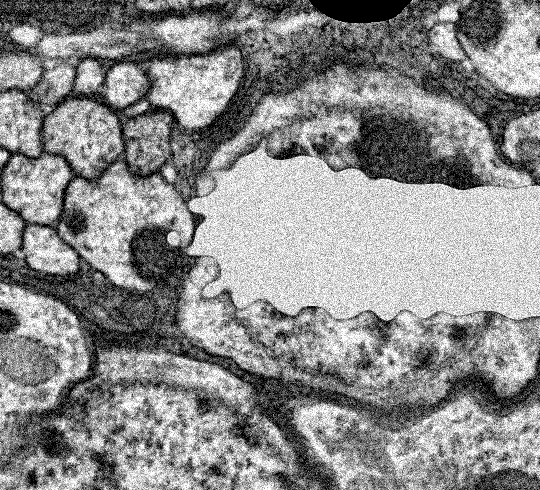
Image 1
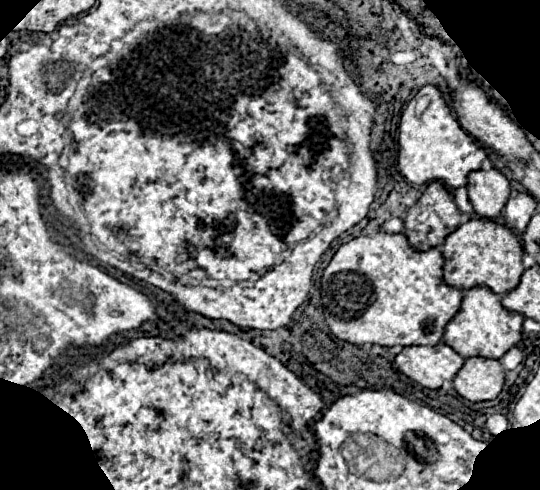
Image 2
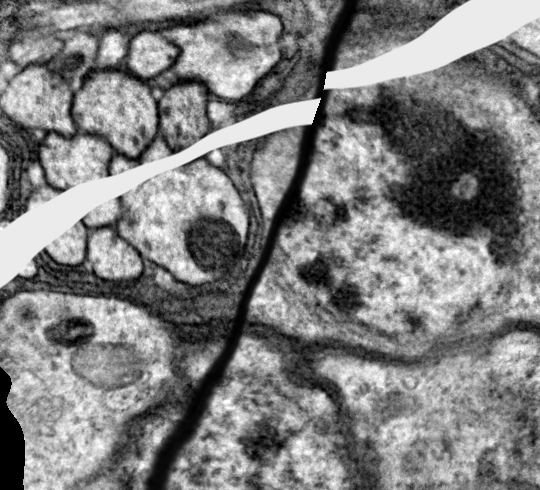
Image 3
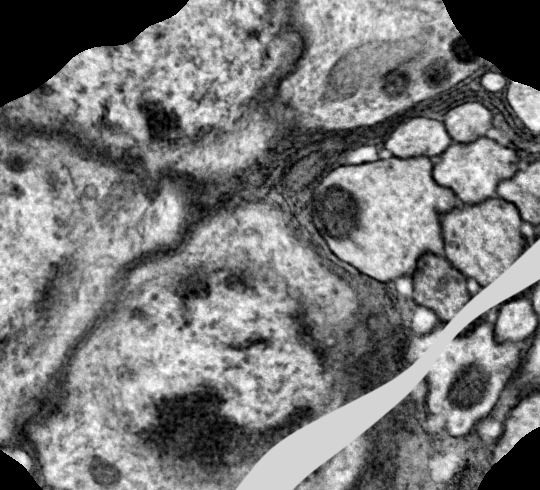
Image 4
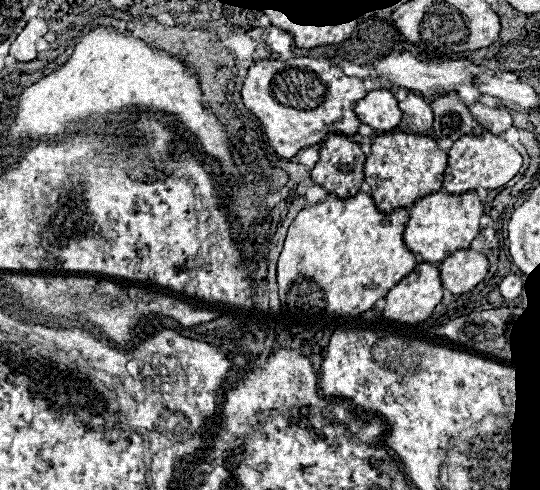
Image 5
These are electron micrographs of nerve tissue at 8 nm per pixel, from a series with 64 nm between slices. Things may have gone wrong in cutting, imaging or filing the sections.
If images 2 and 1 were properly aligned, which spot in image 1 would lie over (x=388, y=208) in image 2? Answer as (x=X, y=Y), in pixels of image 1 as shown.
(x=185, y=165)

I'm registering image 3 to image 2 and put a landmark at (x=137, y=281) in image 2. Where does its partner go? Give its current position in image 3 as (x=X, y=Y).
(x=367, y=355)

